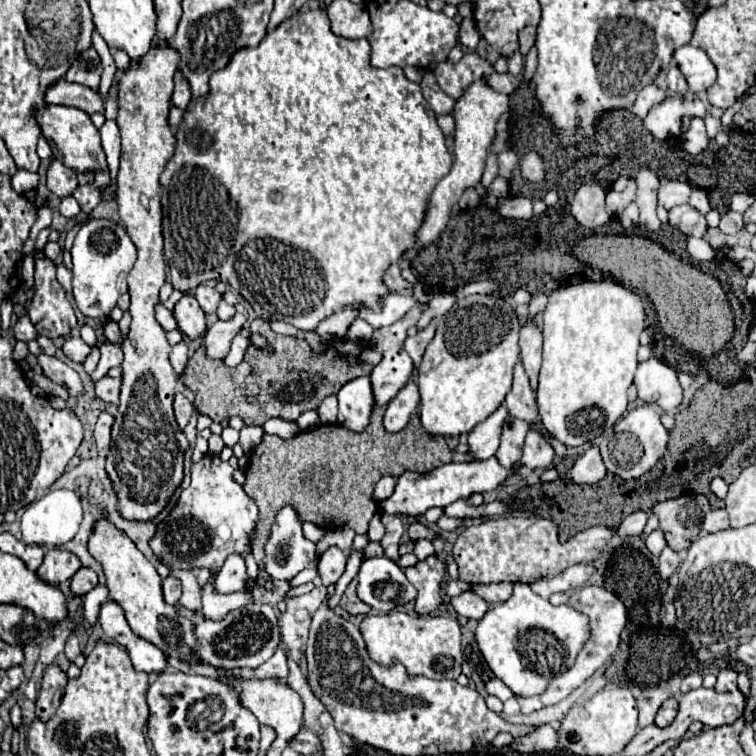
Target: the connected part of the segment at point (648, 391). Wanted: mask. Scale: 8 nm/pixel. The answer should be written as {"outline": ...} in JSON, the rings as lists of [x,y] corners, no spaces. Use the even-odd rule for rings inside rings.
{"outline":[[[648,358],[646,362],[638,364],[634,384],[640,400],[656,404],[666,412],[678,408],[682,402],[682,386],[676,372],[658,358]]]}

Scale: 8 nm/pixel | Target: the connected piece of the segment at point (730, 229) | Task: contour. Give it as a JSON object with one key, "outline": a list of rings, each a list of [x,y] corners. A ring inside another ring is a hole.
{"outline":[[[729,210],[726,214],[723,214],[719,223],[719,229],[726,233],[737,233],[743,228],[743,215],[738,212]]]}

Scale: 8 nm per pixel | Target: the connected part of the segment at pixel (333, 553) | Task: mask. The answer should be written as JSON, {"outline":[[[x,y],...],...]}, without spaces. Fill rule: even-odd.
{"outline":[[[336,546],[326,550],[318,562],[318,574],[322,578],[322,584],[324,586],[336,584],[344,572],[344,568],[346,568],[346,556],[342,554],[342,550]]]}

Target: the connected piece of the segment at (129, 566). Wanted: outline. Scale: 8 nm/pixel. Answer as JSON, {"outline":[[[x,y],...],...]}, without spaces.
{"outline":[[[102,512],[102,518],[94,522],[94,528],[88,538],[88,552],[102,564],[110,598],[114,598],[114,602],[122,606],[132,630],[138,636],[154,642],[160,650],[164,650],[164,654],[196,662],[196,656],[194,656],[196,642],[194,642],[192,622],[180,616],[174,610],[174,606],[164,602],[162,578],[158,576],[154,564],[146,560],[146,556],[136,548],[136,544],[110,522],[106,512]]]}

